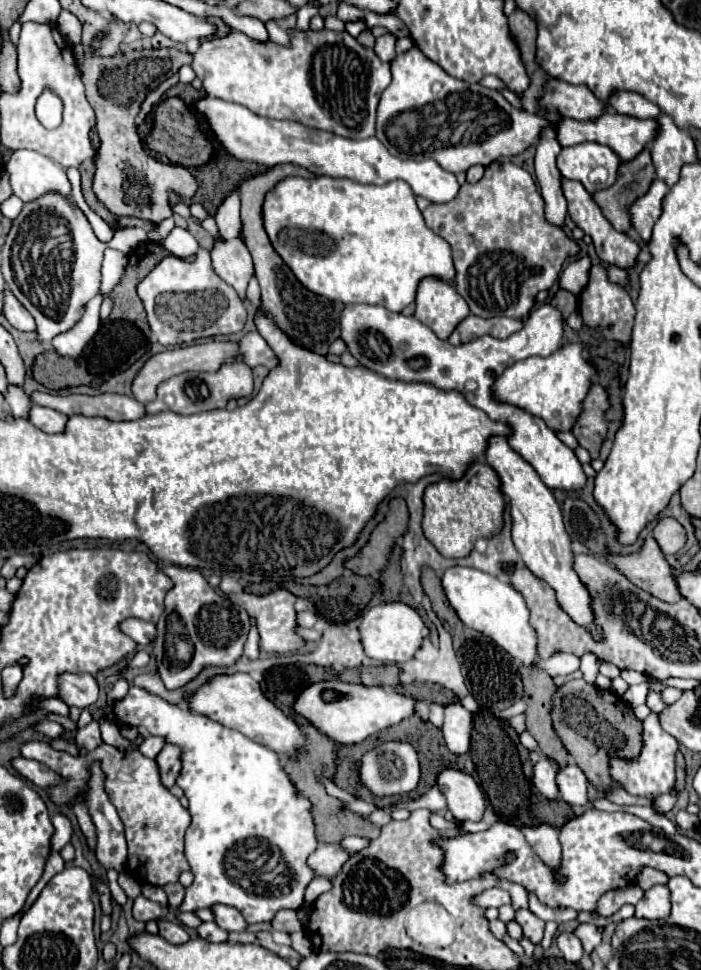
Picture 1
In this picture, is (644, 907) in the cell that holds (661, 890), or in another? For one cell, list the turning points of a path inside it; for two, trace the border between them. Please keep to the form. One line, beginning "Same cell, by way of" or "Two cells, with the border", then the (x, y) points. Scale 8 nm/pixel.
Same cell, by way of (653, 903)

